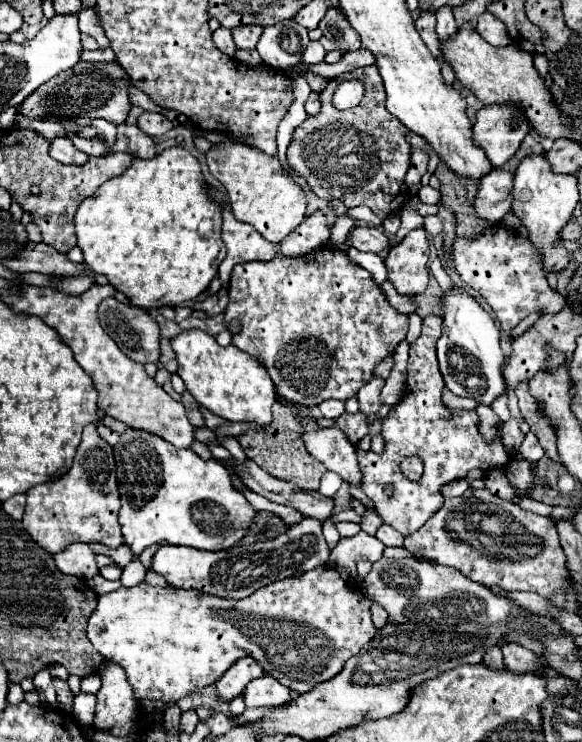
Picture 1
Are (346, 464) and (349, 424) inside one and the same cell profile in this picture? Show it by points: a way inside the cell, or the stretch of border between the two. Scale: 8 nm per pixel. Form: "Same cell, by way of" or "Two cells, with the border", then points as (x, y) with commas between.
Two cells, with the border (316, 420), (318, 426), (321, 426), (322, 428), (340, 429), (341, 431), (343, 431), (343, 433), (345, 433), (347, 439), (355, 446)

